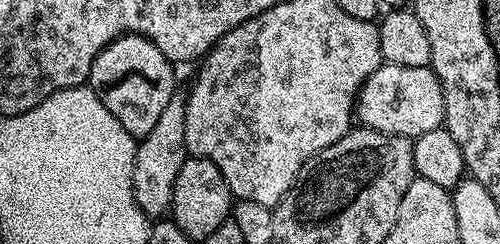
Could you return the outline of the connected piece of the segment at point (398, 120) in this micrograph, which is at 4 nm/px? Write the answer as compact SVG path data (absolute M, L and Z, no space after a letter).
M385 62L363 84L356 100L356 117L364 127L391 136L420 136L442 127L446 121L443 85L429 66L397 66Z

